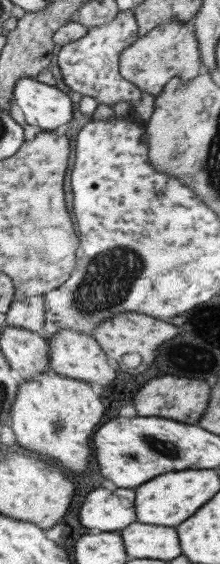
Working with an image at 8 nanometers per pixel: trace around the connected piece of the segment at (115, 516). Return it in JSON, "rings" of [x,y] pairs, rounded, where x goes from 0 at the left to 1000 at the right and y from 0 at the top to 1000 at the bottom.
{"rings":[[[427,867],[391,878],[355,924],[409,943],[527,943],[609,924],[609,871]]]}

